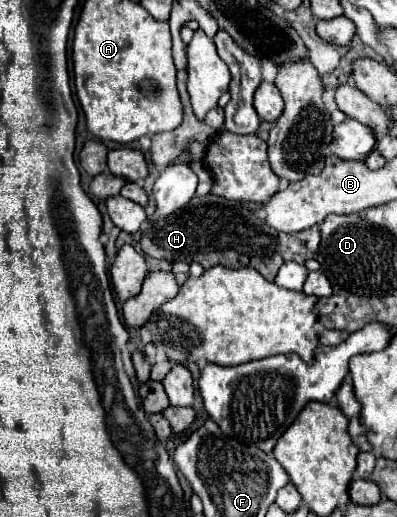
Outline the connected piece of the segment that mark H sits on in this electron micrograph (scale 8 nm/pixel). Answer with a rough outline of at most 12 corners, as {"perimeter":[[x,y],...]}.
{"perimeter":[[195,196],[141,250],[273,280],[315,258],[319,228],[273,230],[221,196]]}

